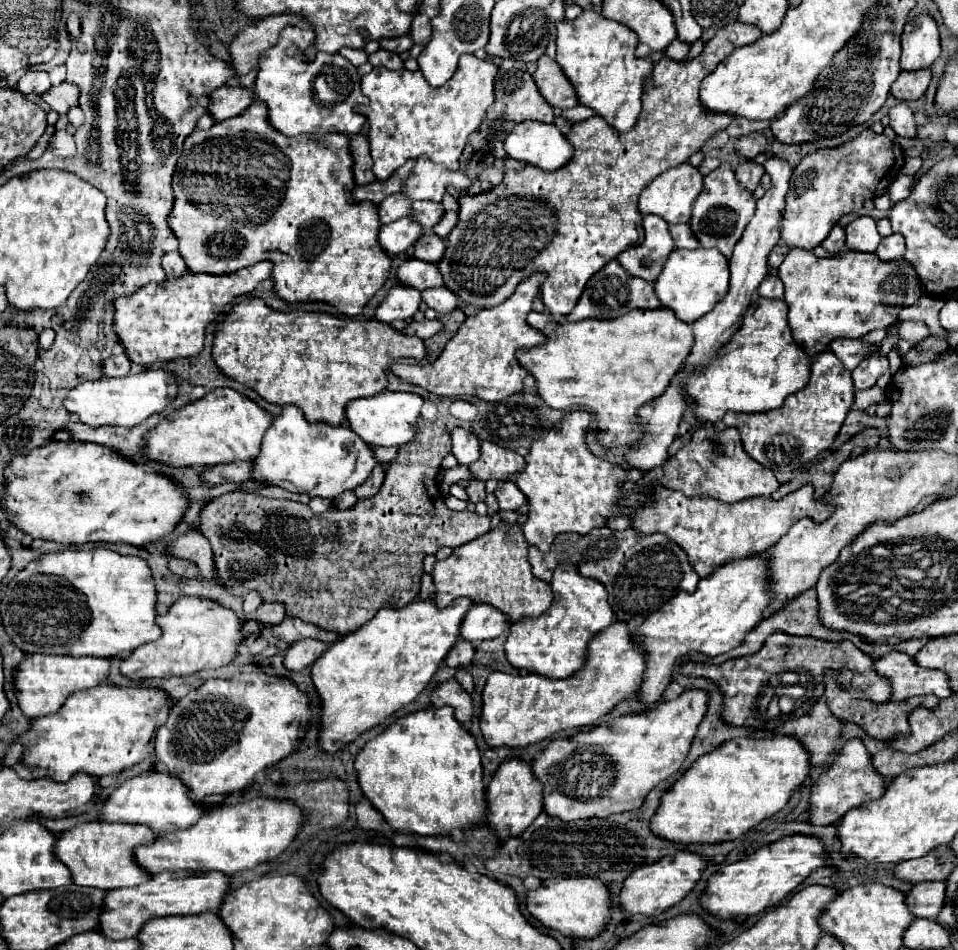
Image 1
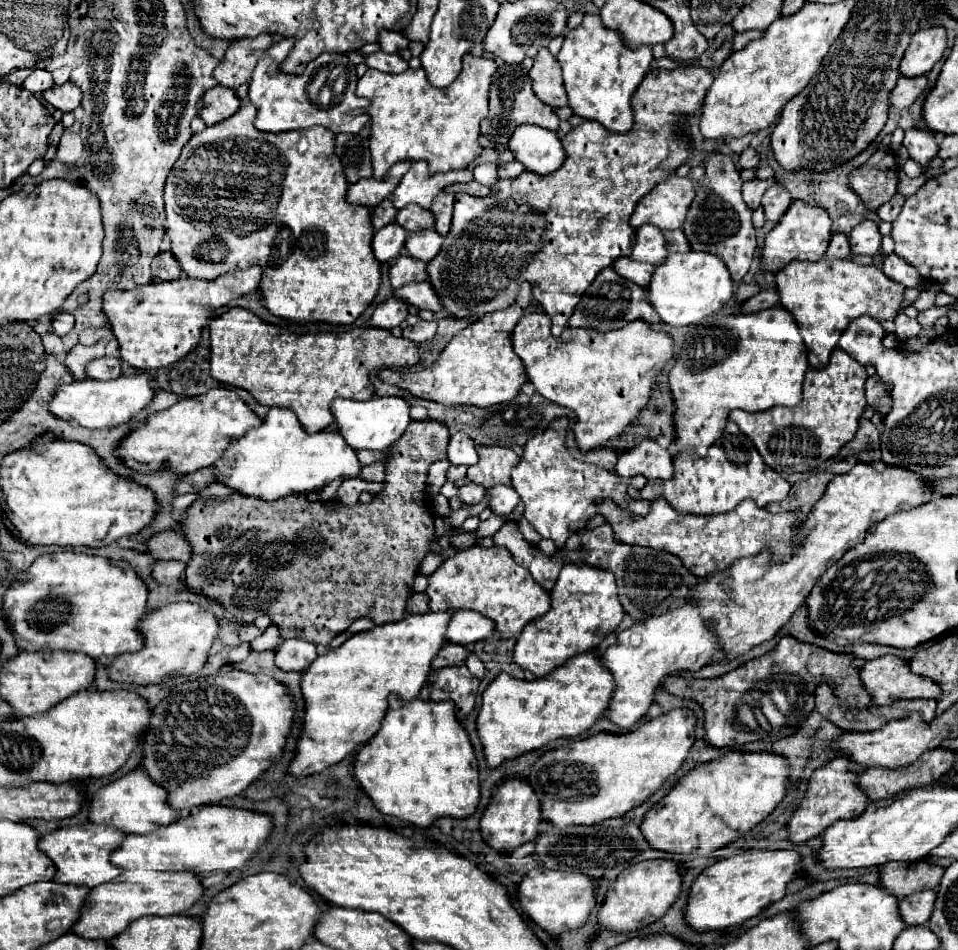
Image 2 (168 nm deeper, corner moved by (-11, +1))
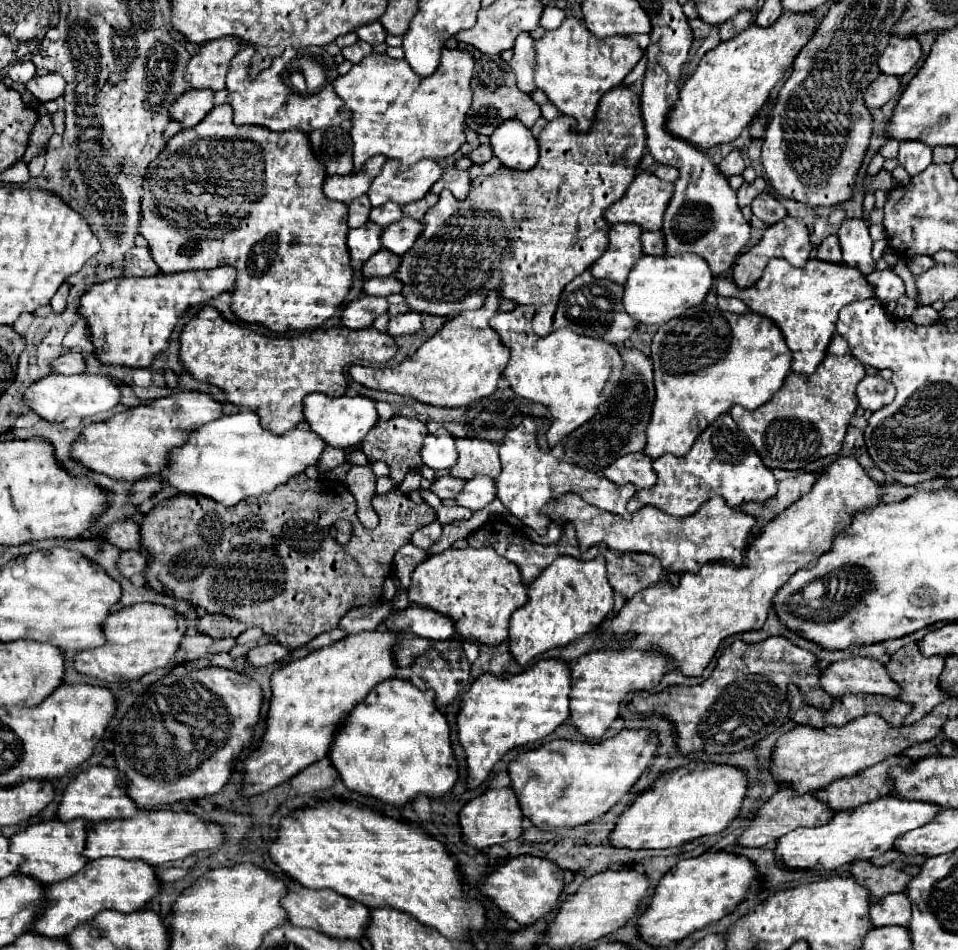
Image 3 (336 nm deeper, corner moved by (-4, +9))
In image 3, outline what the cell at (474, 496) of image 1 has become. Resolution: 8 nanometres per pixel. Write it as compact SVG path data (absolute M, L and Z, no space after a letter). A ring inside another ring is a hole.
M439 475L433 483L431 483L431 491L441 499L453 499L457 497L457 493L461 491L461 485L465 485L465 481L457 481L451 475Z

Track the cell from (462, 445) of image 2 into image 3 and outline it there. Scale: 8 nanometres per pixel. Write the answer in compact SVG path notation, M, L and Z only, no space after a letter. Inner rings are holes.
M437 429L433 435L425 437L423 447L421 447L423 465L431 467L433 471L451 469L455 459L457 459L455 439L445 429Z

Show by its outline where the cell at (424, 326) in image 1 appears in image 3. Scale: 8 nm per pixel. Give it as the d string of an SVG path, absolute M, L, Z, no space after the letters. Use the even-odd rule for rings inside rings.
M403 313L403 315L395 315L389 319L389 325L387 325L387 333L391 337L397 337L397 335L411 335L411 333L417 333L421 329L421 321L423 317L419 313Z

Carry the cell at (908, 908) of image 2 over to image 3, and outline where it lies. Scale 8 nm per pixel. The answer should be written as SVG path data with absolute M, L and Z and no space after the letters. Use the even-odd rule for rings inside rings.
M895 893L883 897L881 901L873 903L869 909L873 927L889 927L889 925L905 927L909 923L909 899L905 897L905 893Z

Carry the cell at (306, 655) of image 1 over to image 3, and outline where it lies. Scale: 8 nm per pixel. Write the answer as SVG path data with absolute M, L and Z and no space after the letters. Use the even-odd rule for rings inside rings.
M265 643L265 645L257 645L253 649L249 649L245 653L247 661L253 665L253 667L263 667L263 665L271 665L275 661L281 661L285 655L289 655L289 651L279 645L279 643Z

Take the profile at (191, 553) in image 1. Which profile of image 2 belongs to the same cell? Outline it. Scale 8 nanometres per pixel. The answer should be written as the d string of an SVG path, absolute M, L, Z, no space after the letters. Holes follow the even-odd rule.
M164 531L148 541L148 551L156 559L176 559L188 563L192 559L192 547L182 531Z

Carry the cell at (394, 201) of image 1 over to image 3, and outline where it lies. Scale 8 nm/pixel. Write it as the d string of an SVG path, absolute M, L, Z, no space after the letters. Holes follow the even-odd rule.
M365 195L359 197L359 199L355 199L355 201L351 201L349 203L347 225L349 227L361 227L361 225L365 225L367 219L369 219L369 209L371 209L371 205L369 205L369 199Z

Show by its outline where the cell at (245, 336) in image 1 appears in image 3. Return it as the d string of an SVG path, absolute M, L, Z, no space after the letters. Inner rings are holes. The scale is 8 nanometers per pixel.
M203 307L195 319L191 319L179 337L179 361L183 369L195 377L197 381L211 383L225 393L225 399L233 405L253 409L263 429L271 429L273 433L285 433L303 421L301 417L301 401L309 393L323 393L329 397L341 397L347 389L347 381L343 375L343 367L355 361L369 361L372 364L385 364L395 353L395 341L387 333L377 331L375 327L351 331L345 327L333 329L317 329L311 333L303 333L299 337L265 337L237 323L225 321L213 307Z

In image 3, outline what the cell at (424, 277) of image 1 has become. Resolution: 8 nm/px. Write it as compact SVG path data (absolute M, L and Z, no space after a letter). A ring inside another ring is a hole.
M387 249L377 251L371 259L367 259L361 267L361 275L363 277L385 277L385 275L393 275L397 271L399 265L399 257L389 253Z

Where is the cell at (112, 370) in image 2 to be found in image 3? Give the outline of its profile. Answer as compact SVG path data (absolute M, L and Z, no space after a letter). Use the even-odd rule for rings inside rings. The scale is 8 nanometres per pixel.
M65 353L51 361L51 369L59 375L75 375L85 371L85 361L81 353Z

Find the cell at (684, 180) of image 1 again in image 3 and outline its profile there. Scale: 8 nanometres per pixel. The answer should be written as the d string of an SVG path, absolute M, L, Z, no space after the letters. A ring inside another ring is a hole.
M639 171L625 195L603 213L603 219L611 225L635 223L643 231L659 231L671 195L673 183L657 179L651 171Z

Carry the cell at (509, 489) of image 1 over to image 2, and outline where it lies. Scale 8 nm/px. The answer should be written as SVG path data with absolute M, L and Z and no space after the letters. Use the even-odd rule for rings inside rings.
M496 485L488 491L488 495L490 495L490 509L498 515L510 515L520 503L520 497L516 497L516 491L508 485Z

